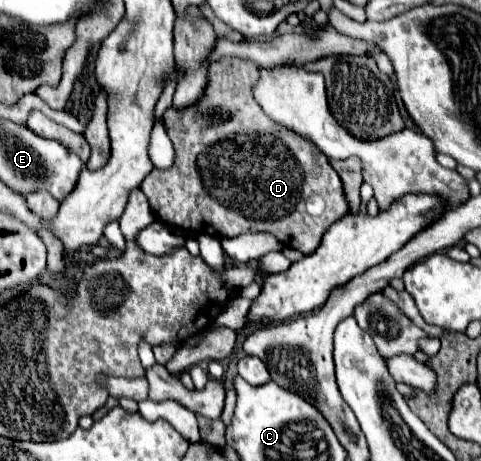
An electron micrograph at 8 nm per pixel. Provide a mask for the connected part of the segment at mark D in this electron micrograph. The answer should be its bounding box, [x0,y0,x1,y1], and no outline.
[140,60,348,256]

